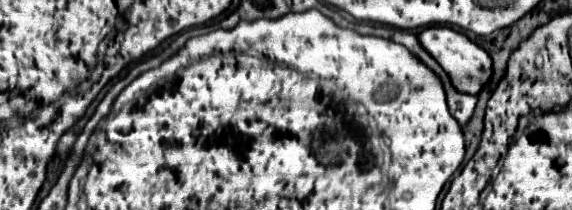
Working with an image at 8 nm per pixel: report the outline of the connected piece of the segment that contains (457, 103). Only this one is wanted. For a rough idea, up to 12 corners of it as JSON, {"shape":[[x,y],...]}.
{"shape":[[444,70],[438,76],[448,96],[450,114],[466,126],[474,114],[476,96],[460,94]]}

